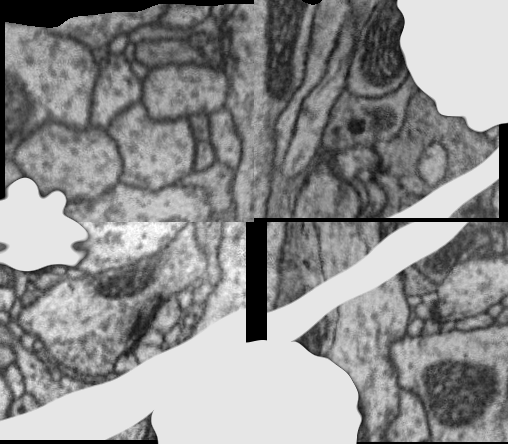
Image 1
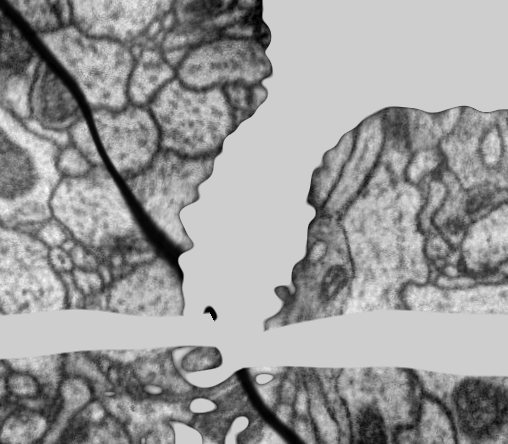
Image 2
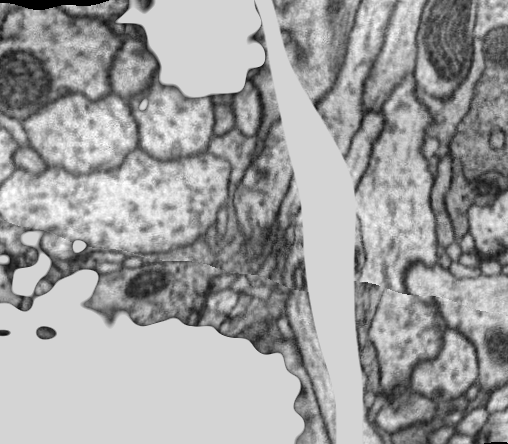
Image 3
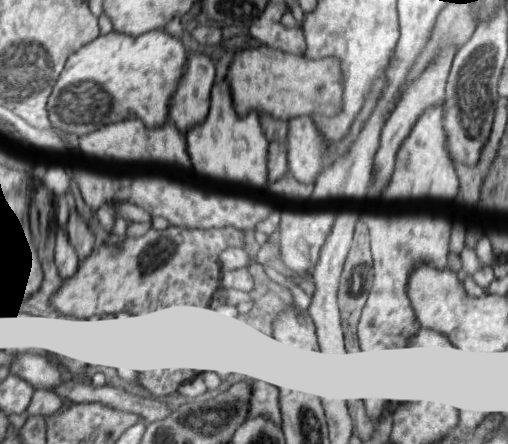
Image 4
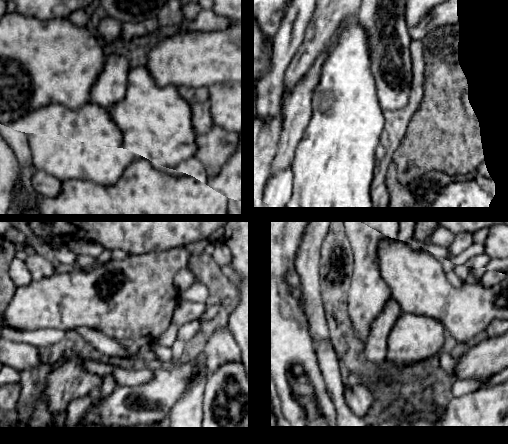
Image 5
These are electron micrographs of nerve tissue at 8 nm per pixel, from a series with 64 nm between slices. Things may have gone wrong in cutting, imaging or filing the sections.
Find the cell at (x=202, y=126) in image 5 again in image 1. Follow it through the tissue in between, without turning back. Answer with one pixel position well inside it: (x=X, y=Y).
(x=205, y=156)

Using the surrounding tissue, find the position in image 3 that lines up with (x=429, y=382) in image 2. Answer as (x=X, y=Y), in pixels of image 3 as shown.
(x=457, y=324)

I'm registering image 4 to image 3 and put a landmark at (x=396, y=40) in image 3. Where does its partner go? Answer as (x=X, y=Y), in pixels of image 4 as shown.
(x=425, y=90)

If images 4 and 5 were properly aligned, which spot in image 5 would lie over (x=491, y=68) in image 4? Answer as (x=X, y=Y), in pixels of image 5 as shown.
(x=400, y=6)

